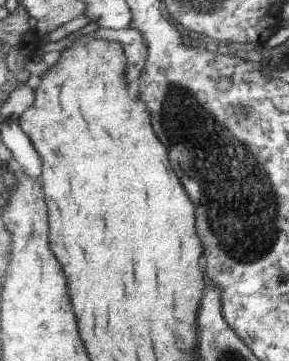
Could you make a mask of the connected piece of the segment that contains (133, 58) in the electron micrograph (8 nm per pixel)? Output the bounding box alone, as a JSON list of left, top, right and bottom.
[93,27,148,83]

